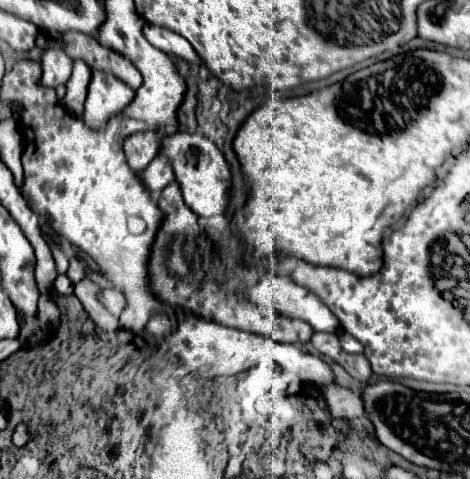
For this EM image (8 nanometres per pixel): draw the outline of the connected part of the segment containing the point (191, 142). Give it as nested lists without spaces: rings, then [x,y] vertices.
[[[175,133],[163,141],[163,153],[171,159],[175,179],[181,185],[183,199],[191,211],[201,217],[225,215],[231,191],[231,167],[219,147],[201,133]]]

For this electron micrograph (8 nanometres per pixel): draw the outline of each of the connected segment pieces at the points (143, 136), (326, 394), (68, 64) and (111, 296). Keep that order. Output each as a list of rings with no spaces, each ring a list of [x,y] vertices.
[[[155,131],[131,135],[125,143],[127,163],[133,167],[133,171],[143,171],[153,161],[157,151],[159,151],[159,139]]]
[[[323,385],[319,387],[321,397],[327,403],[327,411],[333,419],[355,419],[363,417],[363,403],[357,393],[343,389],[339,385]]]
[[[61,47],[43,49],[39,63],[41,63],[41,85],[43,87],[55,89],[57,85],[67,83],[67,79],[71,77],[73,59]]]
[[[107,289],[107,293],[99,293],[97,299],[105,305],[105,309],[107,309],[111,315],[115,315],[115,317],[121,315],[121,309],[123,309],[123,305],[125,305],[125,297],[119,295],[117,289]]]

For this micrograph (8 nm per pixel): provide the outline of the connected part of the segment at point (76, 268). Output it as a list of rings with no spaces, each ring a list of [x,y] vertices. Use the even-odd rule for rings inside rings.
[[[71,257],[69,259],[69,271],[67,271],[67,277],[73,281],[73,283],[79,283],[83,279],[83,265],[77,257]]]

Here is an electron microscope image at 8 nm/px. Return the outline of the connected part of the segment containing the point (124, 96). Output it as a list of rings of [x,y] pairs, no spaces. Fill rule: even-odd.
[[[93,71],[93,79],[89,83],[89,95],[85,101],[83,121],[87,127],[99,131],[107,125],[111,117],[121,113],[135,99],[135,91],[123,85],[119,79]]]

